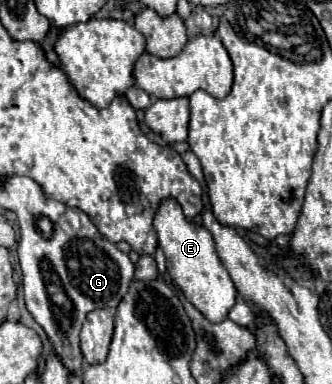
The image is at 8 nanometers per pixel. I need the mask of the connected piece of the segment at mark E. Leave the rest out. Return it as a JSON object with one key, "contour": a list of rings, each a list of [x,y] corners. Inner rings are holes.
{"contour":[[[174,199],[162,201],[154,217],[154,229],[158,233],[160,249],[166,255],[166,267],[172,283],[210,323],[224,321],[236,303],[236,287],[216,255],[212,235],[202,225],[188,221]]]}

